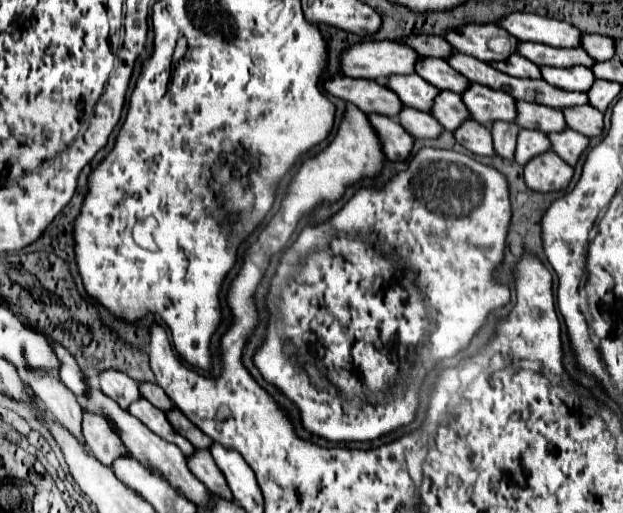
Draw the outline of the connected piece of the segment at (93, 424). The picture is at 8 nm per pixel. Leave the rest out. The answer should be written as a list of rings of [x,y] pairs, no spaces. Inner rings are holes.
[[[84,413],[82,433],[84,433],[86,445],[90,447],[92,455],[98,461],[106,463],[108,467],[112,467],[112,463],[114,463],[114,459],[118,455],[128,455],[126,453],[126,447],[118,439],[118,435],[110,429],[110,425],[106,423],[106,419],[100,417],[100,415]]]

